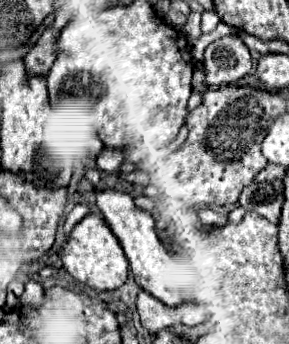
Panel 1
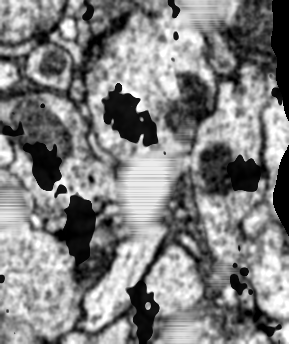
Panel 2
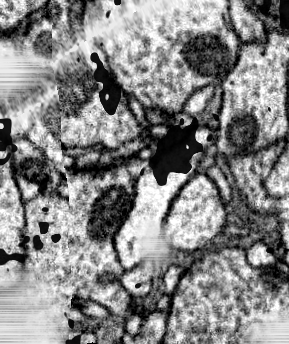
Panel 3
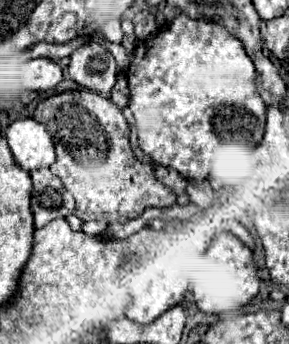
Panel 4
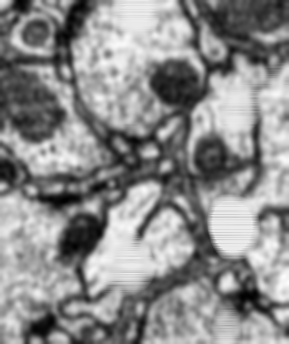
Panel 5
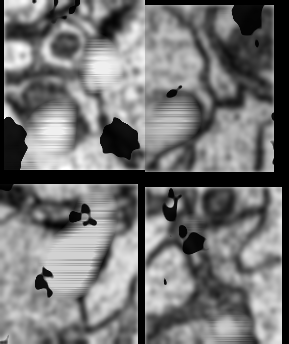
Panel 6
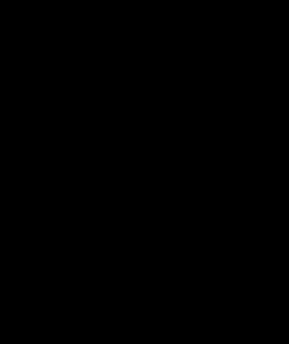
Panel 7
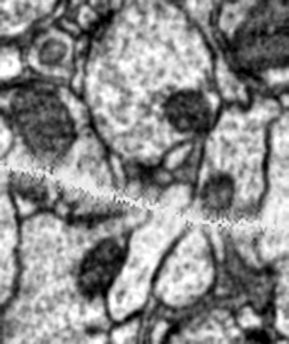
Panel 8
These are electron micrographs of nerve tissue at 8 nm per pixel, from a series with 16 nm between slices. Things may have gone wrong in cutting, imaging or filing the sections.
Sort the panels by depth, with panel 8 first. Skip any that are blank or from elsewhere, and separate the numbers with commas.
8, 3, 6, 5, 1, 2, 4

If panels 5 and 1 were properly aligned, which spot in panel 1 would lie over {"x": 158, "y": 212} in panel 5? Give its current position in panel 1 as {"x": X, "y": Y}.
{"x": 100, "y": 222}

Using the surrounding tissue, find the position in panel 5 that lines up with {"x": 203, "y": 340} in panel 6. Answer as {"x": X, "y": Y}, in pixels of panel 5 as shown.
{"x": 206, "y": 298}

